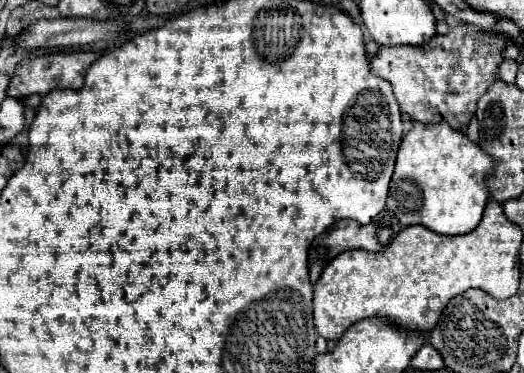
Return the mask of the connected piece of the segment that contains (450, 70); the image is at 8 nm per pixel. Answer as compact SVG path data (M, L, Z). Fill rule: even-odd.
M460 23L450 27L446 35L436 35L430 43L420 47L380 45L378 53L370 59L370 67L376 75L392 83L402 113L408 113L414 121L446 121L452 129L460 129L472 121L478 99L498 81L504 45L506 41L496 33L486 33L474 25Z

